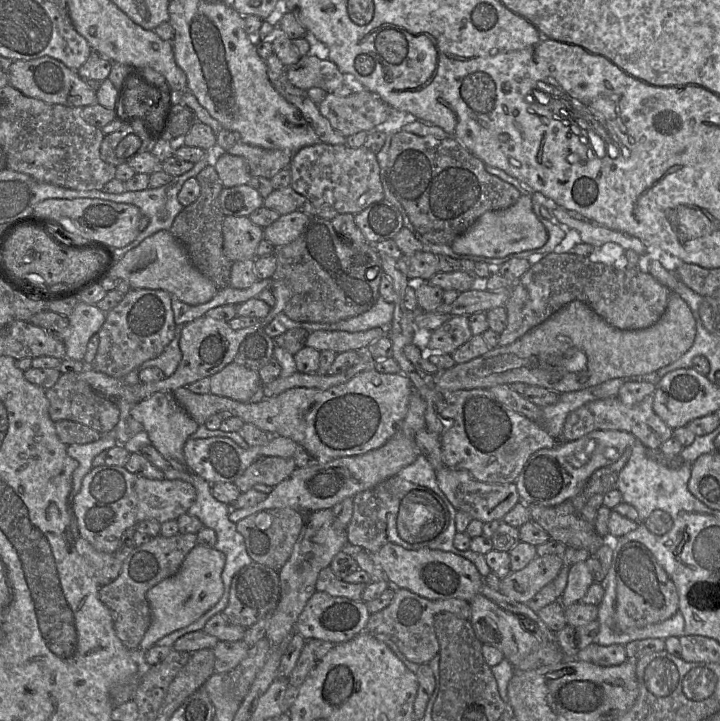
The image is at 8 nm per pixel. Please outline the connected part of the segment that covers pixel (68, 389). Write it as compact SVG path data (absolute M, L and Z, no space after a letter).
M78 373L61 374L57 383L45 391L49 401L49 416L53 422L70 420L78 422L99 433L111 432L119 421L120 410L117 404L95 391L88 383L78 379Z

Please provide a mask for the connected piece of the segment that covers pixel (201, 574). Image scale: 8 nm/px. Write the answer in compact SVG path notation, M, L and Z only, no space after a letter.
M196 545L174 575L162 580L147 592L151 624L140 642L142 651L155 646L164 636L192 624L218 603L224 594L222 572L225 561L225 555L219 550Z

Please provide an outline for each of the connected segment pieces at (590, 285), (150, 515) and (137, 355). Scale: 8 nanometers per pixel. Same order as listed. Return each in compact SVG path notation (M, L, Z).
M552 252L540 260L514 283L504 308L507 325L499 334L498 346L512 344L534 327L546 321L566 304L578 300L587 304L609 325L620 330L645 330L664 314L671 291L638 268L608 266L592 262L575 253Z
M100 465L93 467L83 478L80 490L73 495L71 508L79 536L102 553L114 553L120 546L125 531L144 520L154 519L159 523L177 520L186 514L196 499L196 490L190 483L175 479L149 479L136 475L123 466Z
M130 289L120 303L106 313L105 322L97 333L99 345L91 368L108 376L123 379L145 361L158 357L175 336L176 324L171 299L171 294L164 290Z

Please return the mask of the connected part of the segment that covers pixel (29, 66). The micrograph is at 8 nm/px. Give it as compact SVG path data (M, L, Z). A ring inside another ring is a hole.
M42 56L33 60L14 60L9 68L9 85L28 97L46 103L69 107L85 107L97 103L95 91L88 87L77 72L50 56Z

